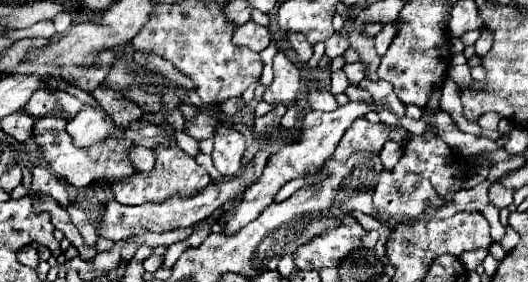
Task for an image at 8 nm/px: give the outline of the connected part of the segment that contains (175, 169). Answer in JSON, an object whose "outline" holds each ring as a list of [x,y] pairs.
{"outline":[[[157,146],[153,148],[157,154],[157,164],[151,172],[137,172],[129,178],[117,180],[113,182],[113,192],[115,192],[115,200],[121,204],[145,204],[145,202],[167,202],[171,196],[181,196],[181,198],[189,198],[199,194],[207,184],[209,184],[209,174],[205,168],[201,168],[193,156],[185,154],[179,146],[171,146],[171,148],[163,148]]]}

